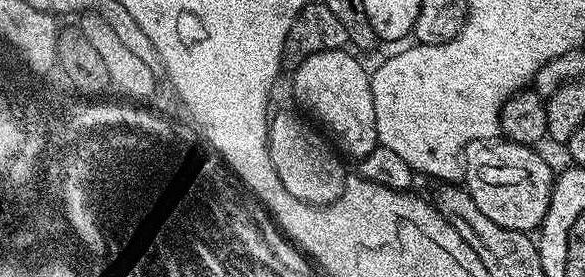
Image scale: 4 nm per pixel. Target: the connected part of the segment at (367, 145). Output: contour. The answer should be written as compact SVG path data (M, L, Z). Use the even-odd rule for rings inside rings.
M346 49L322 50L298 63L294 67L295 98L332 139L335 137L339 141L338 149L344 155L352 154L353 159L360 160L367 158L375 146L380 145L380 140L374 116L371 74L354 58L354 53L347 53Z

